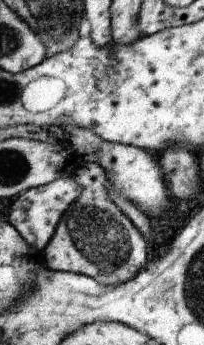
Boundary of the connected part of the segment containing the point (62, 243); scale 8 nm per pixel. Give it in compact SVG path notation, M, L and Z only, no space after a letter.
M84 160L74 173L73 179L82 187L82 193L80 193L78 200L64 211L50 243L39 254L44 261L44 267L52 271L83 274L105 285L116 285L116 283L125 283L134 279L140 273L140 269L148 263L146 261L148 259L148 251L146 251L148 245L129 216L125 215L121 208L110 199L105 171L98 163Z

